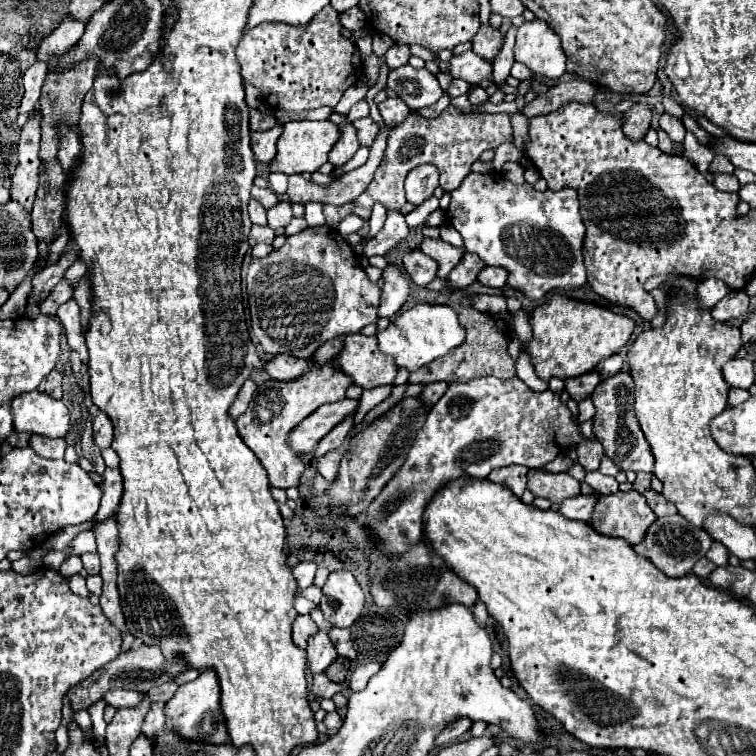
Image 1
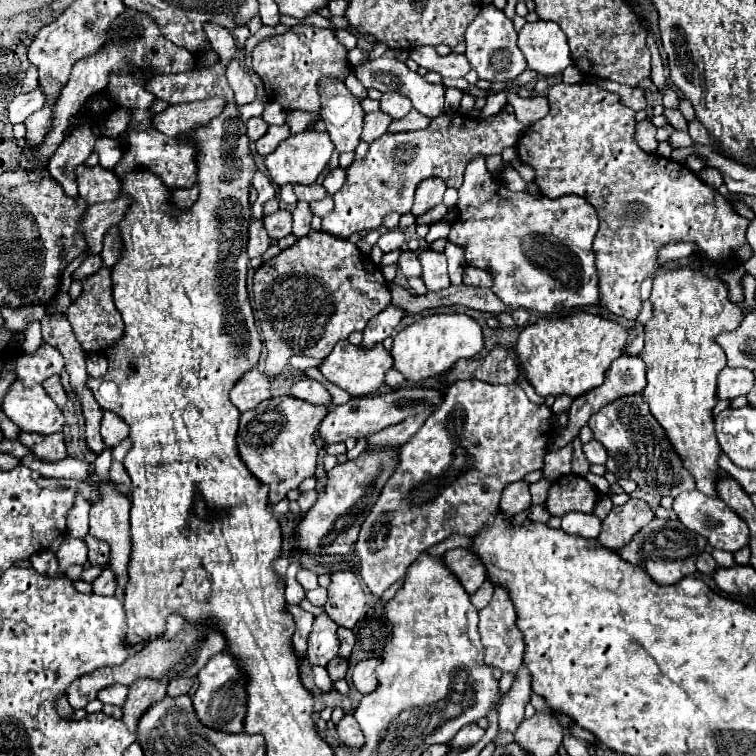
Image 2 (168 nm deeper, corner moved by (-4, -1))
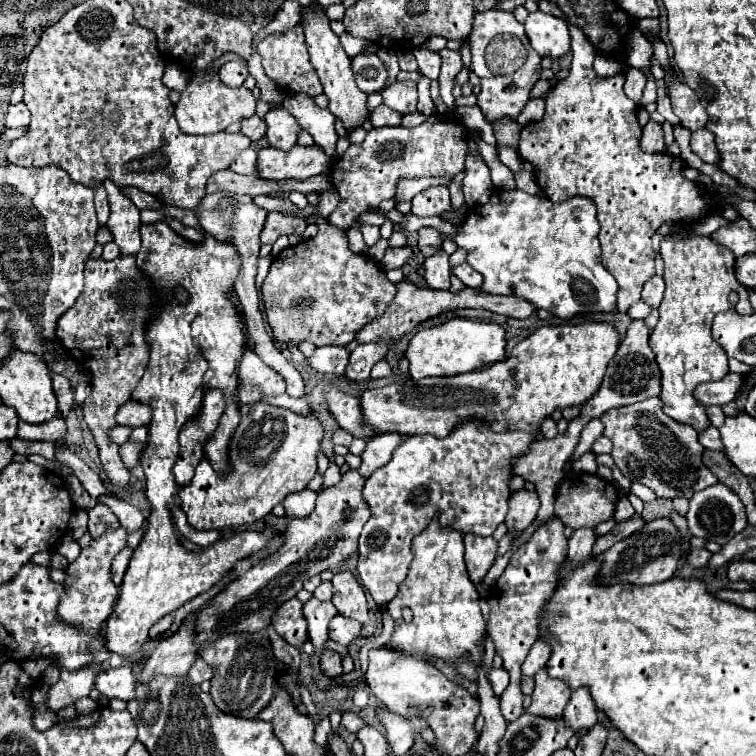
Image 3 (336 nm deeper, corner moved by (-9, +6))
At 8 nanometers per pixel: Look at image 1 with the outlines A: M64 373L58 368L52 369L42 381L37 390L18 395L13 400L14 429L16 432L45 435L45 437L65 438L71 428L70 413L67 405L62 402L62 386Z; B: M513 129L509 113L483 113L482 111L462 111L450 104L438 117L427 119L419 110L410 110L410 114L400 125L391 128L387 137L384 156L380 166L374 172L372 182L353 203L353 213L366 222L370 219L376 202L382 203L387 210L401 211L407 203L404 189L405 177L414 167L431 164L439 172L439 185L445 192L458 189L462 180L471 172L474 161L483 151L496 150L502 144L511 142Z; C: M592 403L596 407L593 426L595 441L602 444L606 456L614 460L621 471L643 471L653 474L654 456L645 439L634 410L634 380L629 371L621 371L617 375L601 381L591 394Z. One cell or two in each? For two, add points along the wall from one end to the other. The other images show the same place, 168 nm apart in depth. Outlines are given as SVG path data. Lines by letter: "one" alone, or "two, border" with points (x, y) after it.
A: two, border (37, 391), (44, 392), (61, 400)
B: one
C: one

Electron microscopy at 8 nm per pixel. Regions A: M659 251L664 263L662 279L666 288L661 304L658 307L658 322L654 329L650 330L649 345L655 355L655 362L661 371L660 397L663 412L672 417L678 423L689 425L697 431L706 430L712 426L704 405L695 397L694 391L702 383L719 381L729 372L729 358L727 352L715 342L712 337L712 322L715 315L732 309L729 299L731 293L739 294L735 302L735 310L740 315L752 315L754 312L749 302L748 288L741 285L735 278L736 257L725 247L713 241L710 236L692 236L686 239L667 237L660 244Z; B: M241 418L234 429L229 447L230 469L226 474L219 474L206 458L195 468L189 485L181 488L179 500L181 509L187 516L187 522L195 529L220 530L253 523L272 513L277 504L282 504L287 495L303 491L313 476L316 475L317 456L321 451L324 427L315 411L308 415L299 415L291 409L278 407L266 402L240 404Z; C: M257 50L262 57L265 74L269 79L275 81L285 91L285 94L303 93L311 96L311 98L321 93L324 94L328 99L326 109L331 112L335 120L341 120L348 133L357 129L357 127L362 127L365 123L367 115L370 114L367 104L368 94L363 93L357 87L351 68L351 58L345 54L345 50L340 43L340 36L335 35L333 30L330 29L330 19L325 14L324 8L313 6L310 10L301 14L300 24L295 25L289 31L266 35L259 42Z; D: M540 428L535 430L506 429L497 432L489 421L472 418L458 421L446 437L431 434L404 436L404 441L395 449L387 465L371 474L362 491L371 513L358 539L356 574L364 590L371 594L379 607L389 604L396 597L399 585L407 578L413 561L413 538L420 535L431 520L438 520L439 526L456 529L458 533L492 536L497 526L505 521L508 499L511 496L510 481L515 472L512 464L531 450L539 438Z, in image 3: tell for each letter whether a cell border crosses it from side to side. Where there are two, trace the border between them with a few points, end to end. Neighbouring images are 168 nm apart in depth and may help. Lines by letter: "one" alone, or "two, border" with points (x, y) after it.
A: one
B: one
C: two, border (299, 24), (304, 32), (309, 60), (319, 79), (321, 92)
D: one

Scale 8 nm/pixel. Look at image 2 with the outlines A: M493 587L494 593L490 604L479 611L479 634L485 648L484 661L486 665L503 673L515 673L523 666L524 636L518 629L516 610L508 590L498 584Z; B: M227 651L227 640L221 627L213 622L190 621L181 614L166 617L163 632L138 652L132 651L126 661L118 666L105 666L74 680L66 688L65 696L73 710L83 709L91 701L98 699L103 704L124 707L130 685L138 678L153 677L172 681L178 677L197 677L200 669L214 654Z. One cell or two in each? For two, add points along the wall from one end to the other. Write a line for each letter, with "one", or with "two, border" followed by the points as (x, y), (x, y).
A: one
B: two, border (128, 687), (122, 683), (111, 683), (106, 685), (96, 695), (97, 698)

